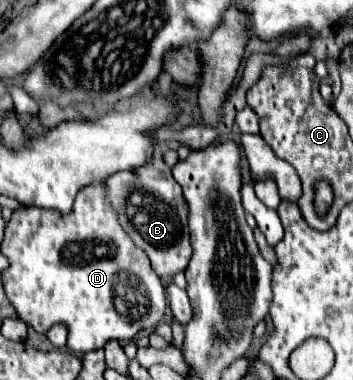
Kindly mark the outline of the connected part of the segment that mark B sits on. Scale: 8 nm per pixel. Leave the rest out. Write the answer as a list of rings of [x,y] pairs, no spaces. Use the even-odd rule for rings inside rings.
[[[155,145],[155,159],[139,171],[119,171],[109,175],[103,185],[107,187],[107,199],[119,215],[119,223],[133,243],[139,245],[163,281],[171,281],[179,271],[185,271],[191,257],[189,227],[187,227],[187,205],[181,195],[181,187],[171,175],[171,167],[163,161],[163,145]],[[133,191],[139,191],[141,203],[133,203]]]

